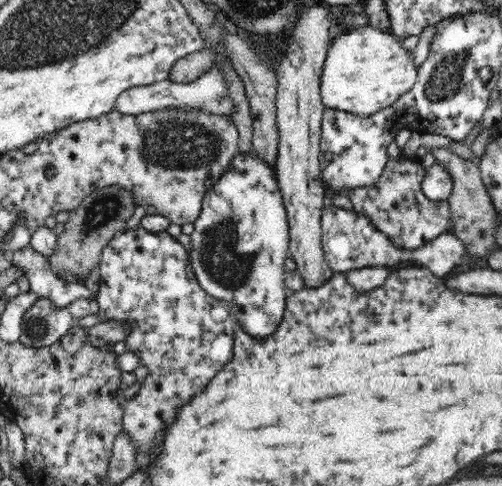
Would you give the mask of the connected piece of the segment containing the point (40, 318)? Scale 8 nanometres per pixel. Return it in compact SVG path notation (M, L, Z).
M39 297L23 314L20 342L33 348L51 346L69 332L74 319L68 307L55 306L52 300Z

